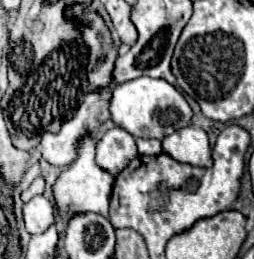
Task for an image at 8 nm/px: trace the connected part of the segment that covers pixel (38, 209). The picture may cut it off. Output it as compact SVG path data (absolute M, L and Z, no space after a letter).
M34 196L22 206L22 218L30 234L40 234L54 224L54 204L44 196Z

